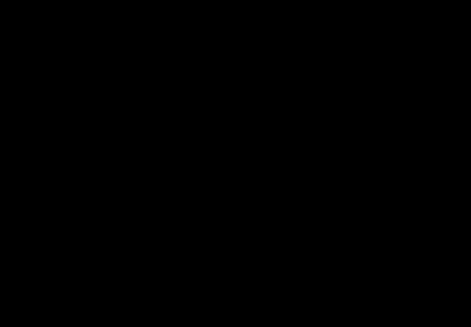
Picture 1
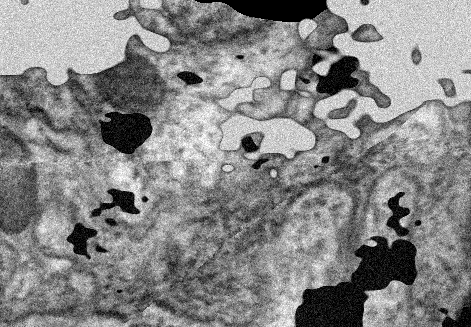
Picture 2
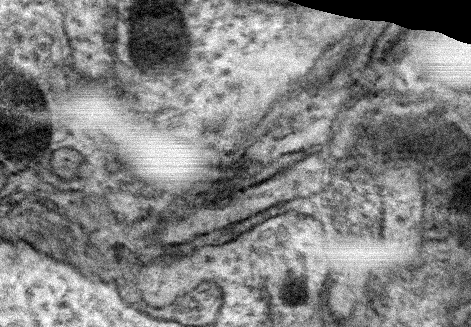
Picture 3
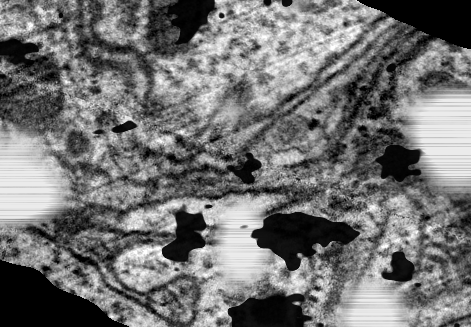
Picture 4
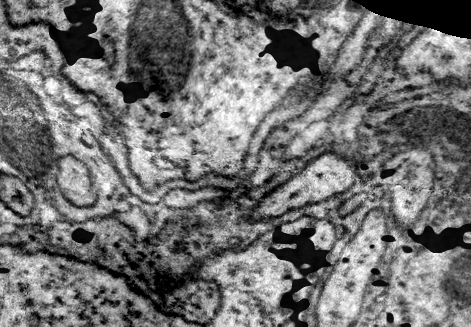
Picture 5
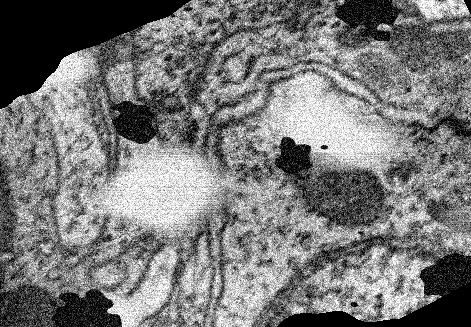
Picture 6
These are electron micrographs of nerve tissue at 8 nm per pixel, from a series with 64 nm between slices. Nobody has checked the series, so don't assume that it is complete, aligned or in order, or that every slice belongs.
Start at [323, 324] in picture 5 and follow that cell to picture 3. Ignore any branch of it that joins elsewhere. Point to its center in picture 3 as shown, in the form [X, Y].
[349, 289]

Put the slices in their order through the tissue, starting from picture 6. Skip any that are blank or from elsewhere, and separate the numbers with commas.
6, 2, 5, 3, 4

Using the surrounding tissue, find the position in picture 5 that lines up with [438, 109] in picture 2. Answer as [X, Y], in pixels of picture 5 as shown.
[434, 149]

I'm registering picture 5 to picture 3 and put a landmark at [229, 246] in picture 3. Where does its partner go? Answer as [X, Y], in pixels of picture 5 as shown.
[232, 249]

